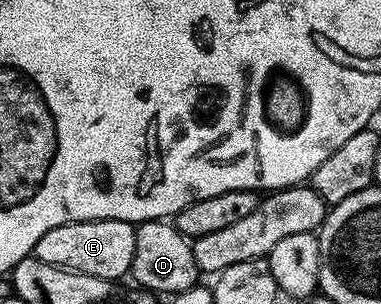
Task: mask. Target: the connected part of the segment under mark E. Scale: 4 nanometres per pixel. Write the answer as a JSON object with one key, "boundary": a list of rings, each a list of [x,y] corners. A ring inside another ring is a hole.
{"boundary":[[[72,221],[47,231],[47,235],[43,235],[43,239],[35,243],[32,256],[38,257],[43,263],[74,269],[87,275],[99,275],[99,279],[107,279],[113,283],[116,282],[116,277],[121,277],[124,273],[126,276],[133,268],[136,234],[134,222],[131,221]]]}

